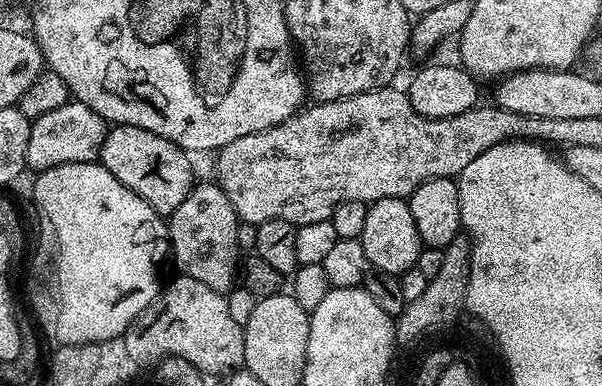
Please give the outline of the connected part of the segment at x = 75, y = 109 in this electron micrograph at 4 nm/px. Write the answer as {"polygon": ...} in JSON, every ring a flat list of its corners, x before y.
{"polygon":[[71,99,58,109,49,110,32,120,28,134,27,169,40,173,61,164,95,163,101,157,107,131,108,122,103,116,96,114,96,110,87,104]]}

